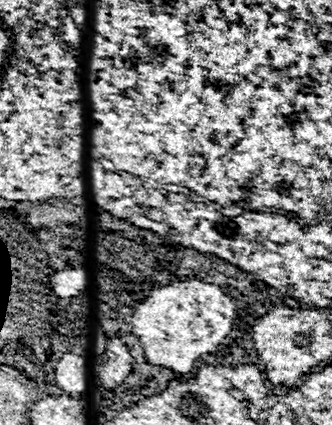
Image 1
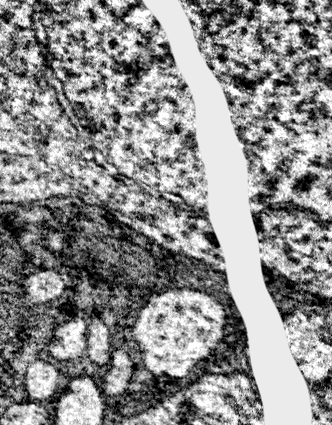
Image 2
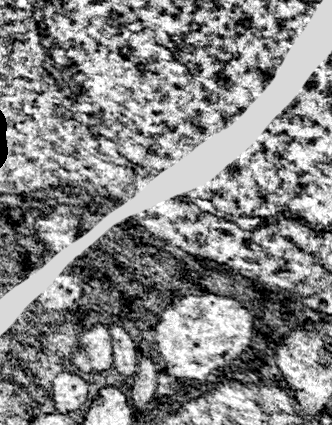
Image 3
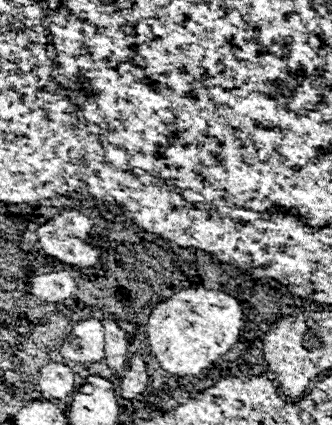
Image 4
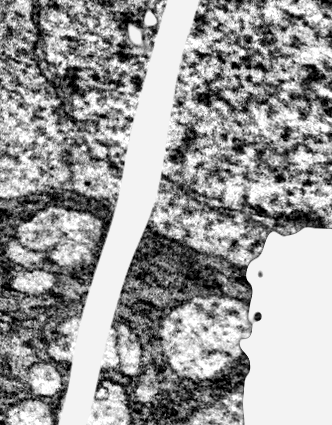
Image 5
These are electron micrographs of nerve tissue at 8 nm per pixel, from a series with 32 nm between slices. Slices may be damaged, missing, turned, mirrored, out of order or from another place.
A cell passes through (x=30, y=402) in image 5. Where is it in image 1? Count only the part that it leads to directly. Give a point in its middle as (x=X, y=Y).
(x=58, y=420)

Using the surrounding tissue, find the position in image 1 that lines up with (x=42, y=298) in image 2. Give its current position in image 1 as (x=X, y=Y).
(x=69, y=295)

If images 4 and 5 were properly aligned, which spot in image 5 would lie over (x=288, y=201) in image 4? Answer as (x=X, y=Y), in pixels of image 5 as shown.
(x=308, y=206)

